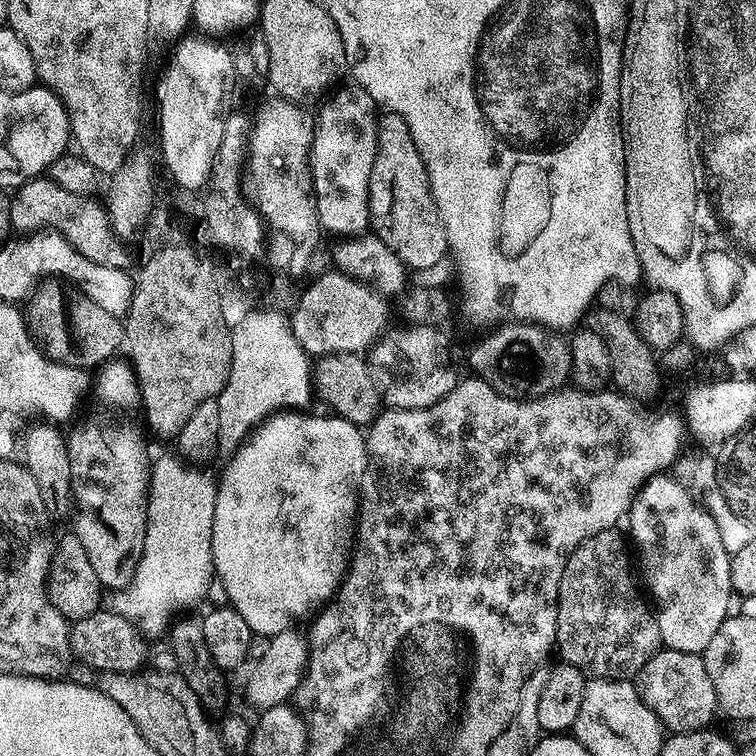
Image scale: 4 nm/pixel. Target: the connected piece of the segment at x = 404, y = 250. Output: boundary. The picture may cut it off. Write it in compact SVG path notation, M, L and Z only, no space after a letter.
M385 111L377 119L377 148L369 176L369 218L375 239L394 250L405 269L433 266L449 255L448 239L440 212L432 201L432 187L418 146L398 114Z

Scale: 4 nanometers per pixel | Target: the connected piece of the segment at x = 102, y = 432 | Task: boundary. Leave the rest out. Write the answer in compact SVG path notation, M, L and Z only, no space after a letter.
M112 358L95 373L94 392L108 408L116 412L100 412L96 420L88 420L80 424L71 433L67 433L68 453L70 454L70 474L72 475L72 498L76 512L76 528L74 535L86 549L90 557L90 566L94 566L94 574L98 574L101 585L105 589L119 590L132 580L138 562L142 558L142 550L146 542L148 529L148 482L150 479L150 459L148 448L140 437L138 429L132 425L128 416L120 412L132 412L141 407L140 384L136 380L136 372L127 359Z

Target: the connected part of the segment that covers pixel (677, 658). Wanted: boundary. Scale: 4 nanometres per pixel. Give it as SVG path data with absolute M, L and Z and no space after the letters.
M664 648L655 652L638 673L638 687L642 702L654 712L669 733L698 732L718 716L718 705L714 694L714 682L706 674L703 655L695 652L679 652Z

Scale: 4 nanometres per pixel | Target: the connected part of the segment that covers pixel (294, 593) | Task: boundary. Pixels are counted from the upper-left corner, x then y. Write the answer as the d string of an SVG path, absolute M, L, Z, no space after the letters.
M280 410L275 414L269 415L263 422L257 423L251 429L250 435L239 445L240 448L232 456L232 461L224 468L220 480L216 484L216 505L214 506L214 526L212 527L212 566L214 576L221 580L226 586L226 594L228 595L228 603L238 614L242 614L242 618L246 618L246 626L250 626L250 630L257 636L276 636L279 632L286 632L297 627L299 620L307 621L309 617L320 611L340 589L340 583L344 581L344 577L348 571L348 562L352 555L354 541L356 538L356 521L358 519L358 505L360 503L360 483L362 482L362 474L366 470L366 462L368 461L368 451L364 445L366 436L357 425L352 424L349 420L335 414L327 414L328 416L307 416L309 413L304 410Z

